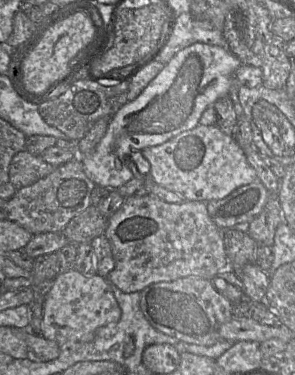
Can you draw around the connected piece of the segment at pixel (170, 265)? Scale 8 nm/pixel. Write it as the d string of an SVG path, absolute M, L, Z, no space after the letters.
M152 194L125 198L122 206L109 219L105 230L115 261L113 270L107 276L108 281L125 293L133 293L140 292L154 283L170 282L189 276L212 280L218 273L228 269L223 230L210 218L206 203L184 201L172 204Z

